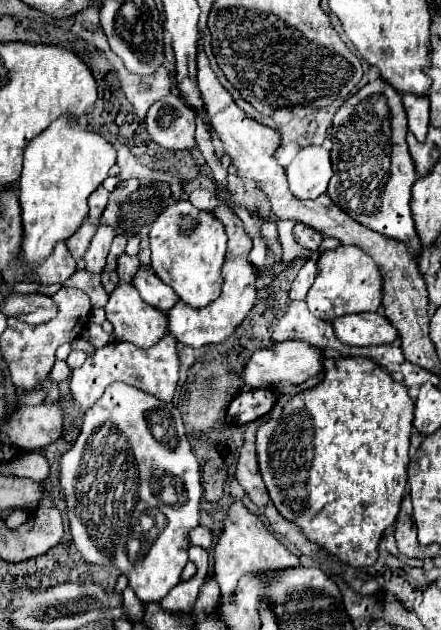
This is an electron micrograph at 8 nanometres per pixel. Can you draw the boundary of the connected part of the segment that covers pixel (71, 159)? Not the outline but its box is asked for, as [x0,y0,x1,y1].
[20,117,116,267]

